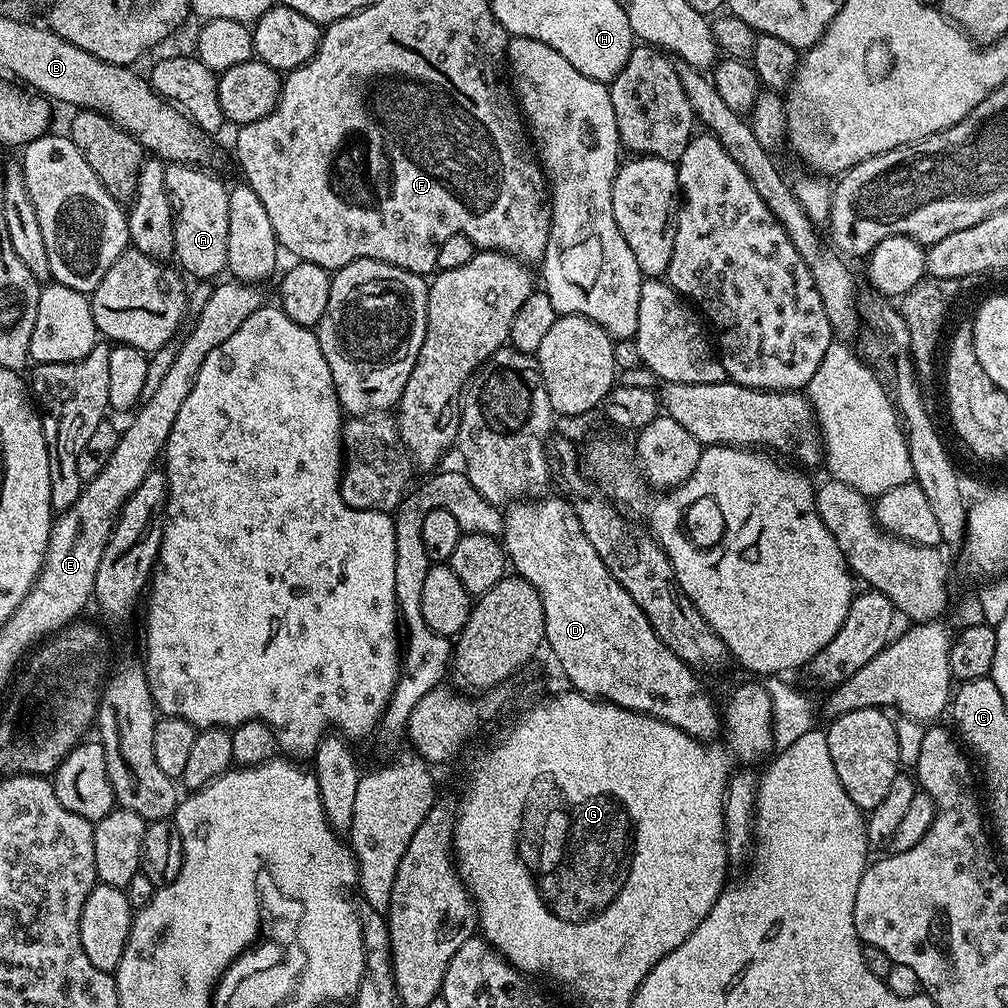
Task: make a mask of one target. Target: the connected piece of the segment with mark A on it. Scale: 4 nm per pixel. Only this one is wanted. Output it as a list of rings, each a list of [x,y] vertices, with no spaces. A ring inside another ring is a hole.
[[[173,164],[166,167],[166,190],[172,199],[174,218],[175,259],[189,277],[208,282],[228,267],[226,234],[228,233],[229,185],[223,184],[212,172],[194,164]]]

